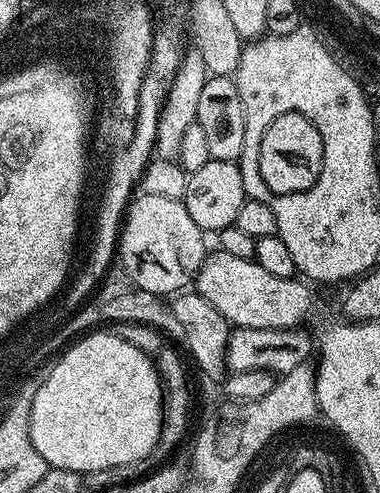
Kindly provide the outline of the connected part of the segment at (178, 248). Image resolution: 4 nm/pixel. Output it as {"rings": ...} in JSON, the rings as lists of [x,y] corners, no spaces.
{"rings":[[[139,192],[131,200],[126,208],[126,220],[122,223],[122,236],[118,238],[117,256],[120,258],[120,265],[126,268],[125,276],[133,284],[144,287],[144,291],[152,291],[159,295],[177,294],[185,290],[186,285],[197,278],[202,264],[206,262],[208,248],[204,238],[204,230],[196,223],[192,223],[192,215],[188,215],[185,200],[177,197],[165,197],[164,195],[144,194]]]}

